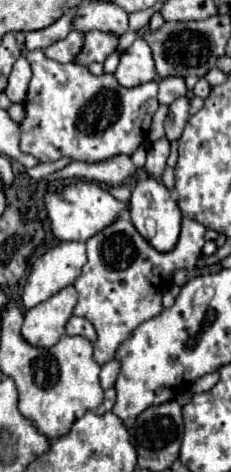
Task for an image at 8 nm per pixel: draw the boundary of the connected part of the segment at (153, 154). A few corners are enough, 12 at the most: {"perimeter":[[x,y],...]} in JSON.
{"perimeter":[[166,137],[148,149],[146,171],[160,179],[170,153]]}

